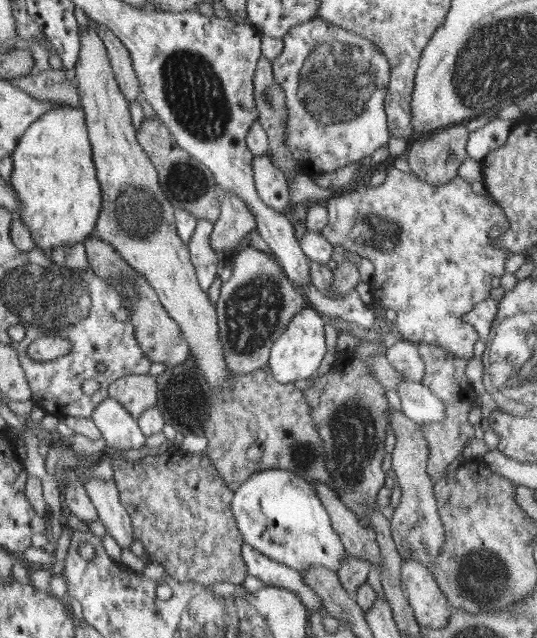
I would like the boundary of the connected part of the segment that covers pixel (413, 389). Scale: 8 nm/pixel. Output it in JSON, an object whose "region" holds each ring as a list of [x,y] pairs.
{"region":[[[402,380],[398,387],[402,411],[418,424],[436,423],[447,417],[443,400],[421,382]]]}

